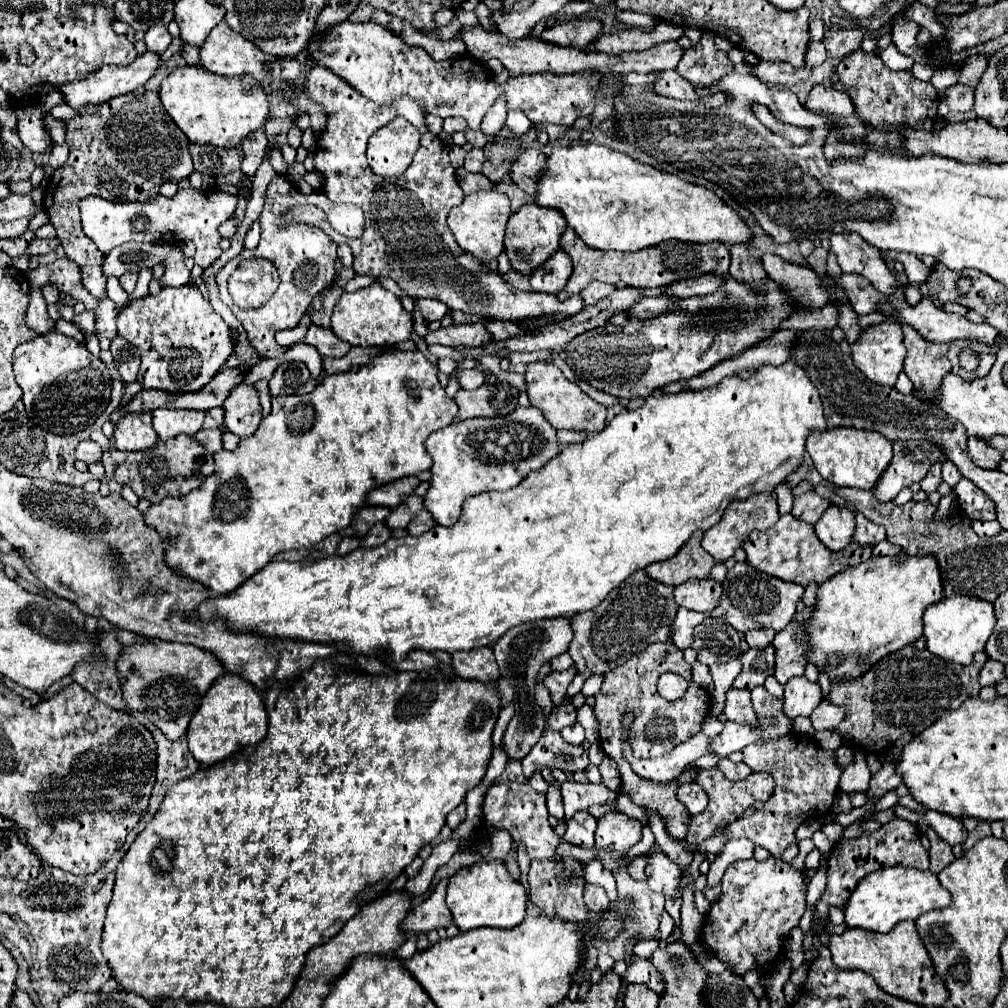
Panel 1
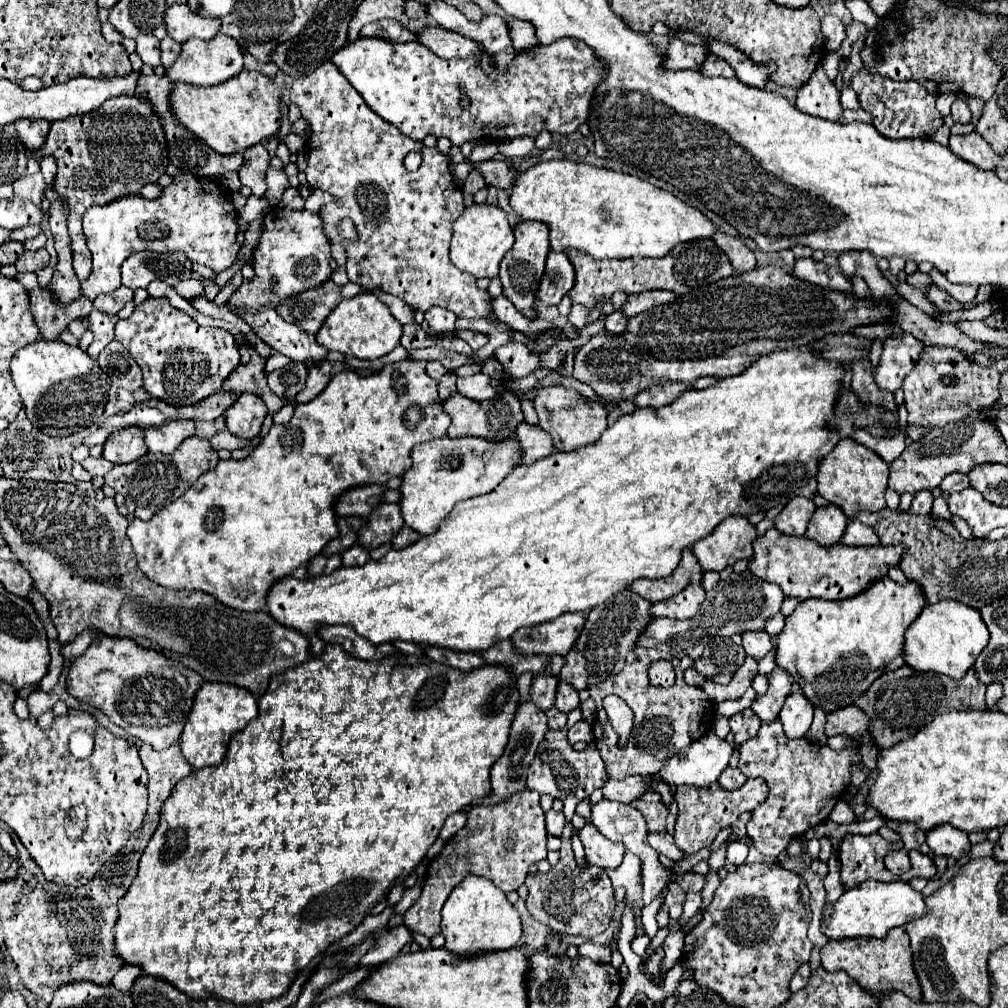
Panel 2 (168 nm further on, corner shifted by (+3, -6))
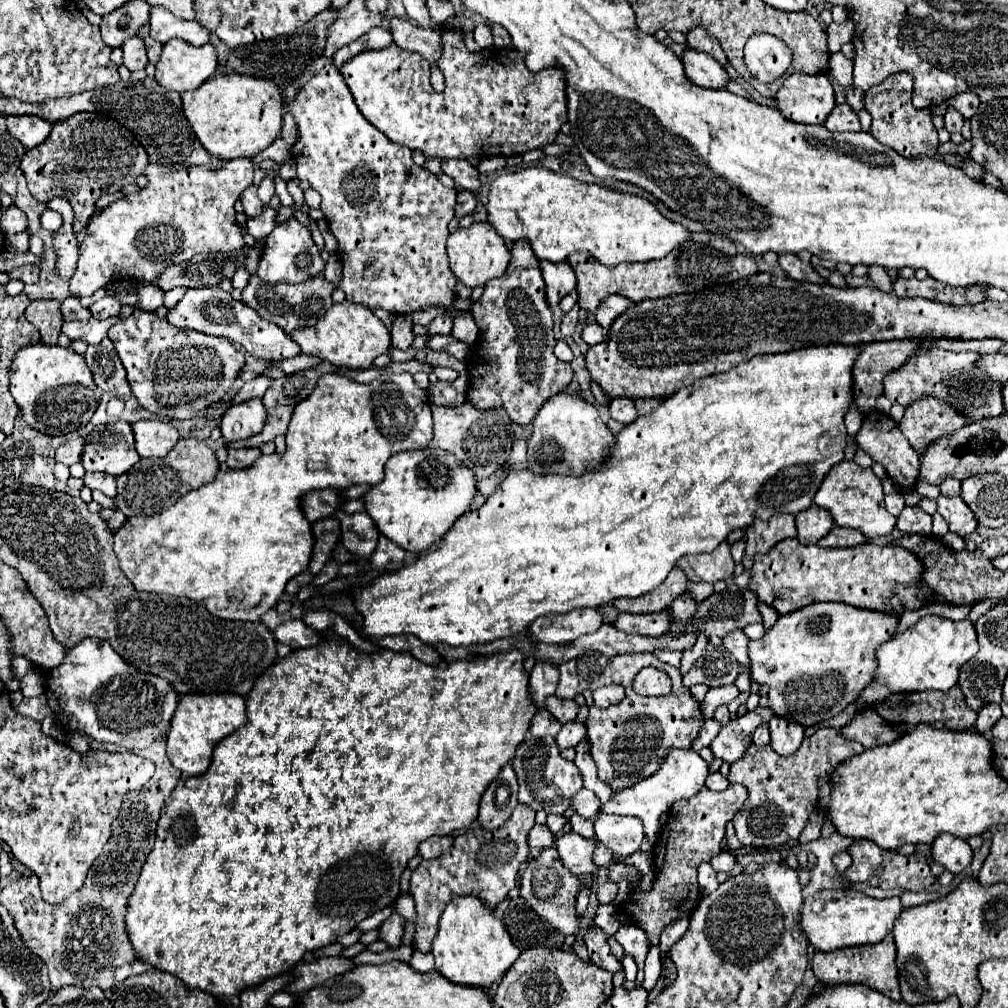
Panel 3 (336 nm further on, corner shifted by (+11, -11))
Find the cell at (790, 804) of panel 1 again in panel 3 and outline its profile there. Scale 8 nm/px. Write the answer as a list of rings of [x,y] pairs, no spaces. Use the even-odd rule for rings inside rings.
[[[826,727],[818,729],[812,737],[804,739],[802,747],[794,755],[788,755],[788,757],[778,755],[770,745],[768,747],[752,745],[748,749],[748,755],[744,755],[744,759],[740,763],[730,765],[730,773],[728,773],[730,783],[740,783],[748,789],[748,799],[746,799],[744,807],[732,819],[738,841],[742,845],[754,845],[754,847],[776,847],[776,845],[784,845],[788,841],[796,841],[800,837],[802,829],[806,827],[810,813],[816,809],[816,801],[818,801],[816,779],[822,777],[828,783],[828,773],[832,773],[836,769],[836,765],[840,765],[844,759],[858,755],[862,751],[864,751],[864,747],[860,743],[842,737],[838,729],[826,729]]]

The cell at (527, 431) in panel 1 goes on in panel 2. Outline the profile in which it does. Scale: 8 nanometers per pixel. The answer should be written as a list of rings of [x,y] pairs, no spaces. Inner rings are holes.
[[[434,438],[418,444],[412,450],[412,470],[404,472],[402,480],[402,516],[404,522],[420,534],[434,534],[438,524],[452,512],[454,504],[466,498],[488,494],[494,490],[506,474],[510,474],[522,460],[522,446],[518,438],[490,442],[486,438]]]

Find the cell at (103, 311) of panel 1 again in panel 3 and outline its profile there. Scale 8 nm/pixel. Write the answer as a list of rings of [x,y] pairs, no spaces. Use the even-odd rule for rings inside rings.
[[[32,301],[26,309],[26,319],[40,331],[42,343],[54,345],[64,323],[58,301]]]

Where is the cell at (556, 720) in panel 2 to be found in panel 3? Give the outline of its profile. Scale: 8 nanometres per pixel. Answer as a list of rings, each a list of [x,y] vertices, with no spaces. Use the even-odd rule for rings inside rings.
[[[540,707],[538,709],[538,713],[536,713],[536,717],[534,717],[534,721],[532,721],[532,727],[530,727],[530,733],[534,735],[534,737],[544,737],[544,735],[556,735],[558,731],[560,731],[560,723],[556,723],[556,719],[544,709],[544,707]]]

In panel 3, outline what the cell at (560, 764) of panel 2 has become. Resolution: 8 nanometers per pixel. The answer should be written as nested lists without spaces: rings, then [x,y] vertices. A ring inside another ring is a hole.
[[[526,737],[518,745],[518,753],[512,761],[512,767],[518,777],[518,803],[528,805],[532,811],[546,811],[548,815],[562,815],[570,807],[570,799],[576,791],[582,789],[582,775],[572,761],[560,757],[554,737]]]

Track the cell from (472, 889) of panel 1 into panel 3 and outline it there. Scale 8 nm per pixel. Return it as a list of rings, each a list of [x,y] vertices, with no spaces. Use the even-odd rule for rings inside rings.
[[[460,897],[452,899],[440,917],[440,929],[432,945],[432,955],[436,959],[436,971],[440,971],[440,975],[448,981],[488,991],[492,983],[514,965],[520,949],[512,943],[504,923],[494,917],[492,909],[484,907],[478,899]]]

